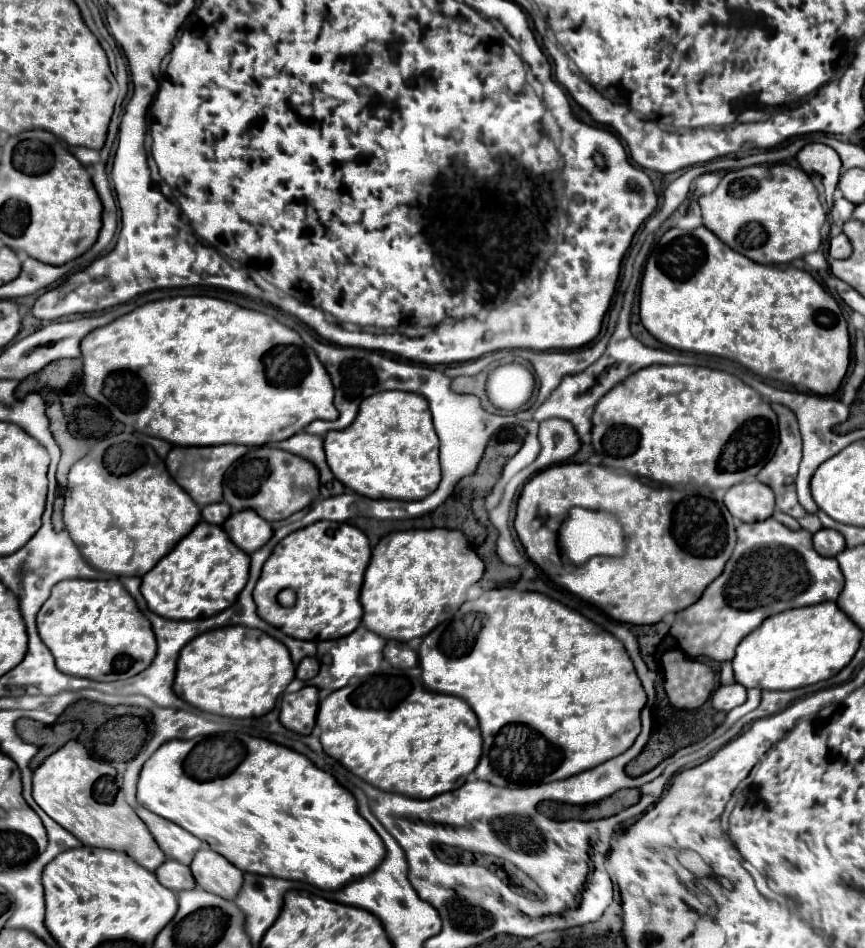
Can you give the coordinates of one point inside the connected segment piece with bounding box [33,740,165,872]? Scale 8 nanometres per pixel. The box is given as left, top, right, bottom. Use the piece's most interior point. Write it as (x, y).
(80, 793)

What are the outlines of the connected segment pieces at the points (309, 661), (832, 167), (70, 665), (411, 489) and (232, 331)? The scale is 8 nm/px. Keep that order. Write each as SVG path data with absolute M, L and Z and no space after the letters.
M303 658L303 662L299 662L297 666L297 678L299 680L311 680L317 676L317 670L319 670L319 662L317 658Z
M807 144L799 154L797 154L799 166L809 174L809 176L819 176L821 182L825 184L827 192L827 202L831 202L831 196L837 188L839 176L841 176L841 160L839 154L825 146L825 144Z
M65 580L53 588L49 602L41 606L37 614L37 632L43 644L55 658L57 670L81 676L97 682L113 682L113 680L127 680L141 670L145 670L157 652L155 634L147 618L139 612L131 594L123 588L119 580Z
M389 390L389 392L377 392L365 402L361 402L359 414L355 422L339 432L329 432L323 442L329 468L333 470L335 478L343 486L355 486L351 488L357 494L369 496L369 498L397 498L397 500L421 500L435 492L441 480L441 467L439 462L439 438L433 430L431 422L431 410L423 396L413 392L401 392L401 390Z
M175 296L175 298L165 298L157 302L143 304L135 308L133 312L113 320L107 326L101 326L93 332L89 332L81 340L81 358L83 358L83 388L89 398L95 402L103 404L111 416L125 426L149 434L161 440L167 440L175 446L217 446L217 444L243 444L243 446L263 446L269 442L279 442L285 440L297 432L301 432L307 424L315 420L337 420L339 412L333 406L333 384L317 356L301 336L279 324L275 318L255 312L255 310L245 310L233 302L219 300L219 298L209 298L209 296Z

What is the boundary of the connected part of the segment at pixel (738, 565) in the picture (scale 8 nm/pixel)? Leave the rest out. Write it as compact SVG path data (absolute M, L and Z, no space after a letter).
M767 518L763 522L753 524L741 524L737 528L737 546L727 562L723 574L713 580L713 584L707 586L703 592L703 598L697 600L693 606L677 612L677 620L671 626L671 636L677 640L681 650L689 654L689 658L707 656L717 662L731 660L735 656L737 644L755 628L761 626L761 622L767 616L779 614L789 608L801 608L801 606L813 606L821 602L835 602L843 590L843 574L837 566L835 558L819 556L813 548L811 536L807 530L789 530L775 518Z

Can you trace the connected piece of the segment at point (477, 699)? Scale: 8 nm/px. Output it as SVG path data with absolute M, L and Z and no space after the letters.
M503 586L503 588L493 588L483 592L477 600L465 602L451 620L439 624L433 632L429 632L421 646L419 646L419 666L423 670L423 684L427 690L441 692L441 694L453 694L459 698L465 698L473 712L479 718L481 726L481 736L483 736L483 756L479 766L475 768L475 776L483 778L495 786L531 786L531 784L541 784L541 782L555 782L555 780L565 780L571 778L583 770L595 768L601 762L615 758L617 754L623 754L637 738L641 720L639 712L645 706L645 690L641 686L641 680L635 674L633 662L629 654L625 654L625 648L621 646L621 640L617 640L613 634L599 630L596 625L586 617L561 602L541 594L541 592L527 592L527 590L517 590L513 586Z

